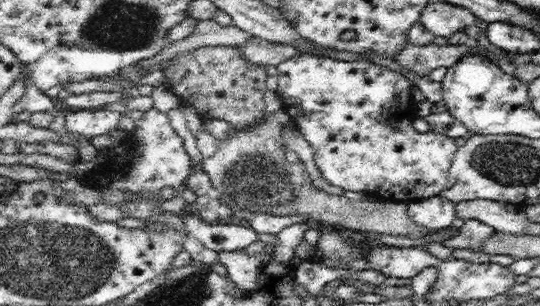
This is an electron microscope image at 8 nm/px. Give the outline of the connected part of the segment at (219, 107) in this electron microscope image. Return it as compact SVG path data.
M230 46L197 49L189 56L178 56L164 71L167 86L182 101L182 106L192 105L202 120L222 119L235 127L244 127L265 117L266 68L240 56Z

